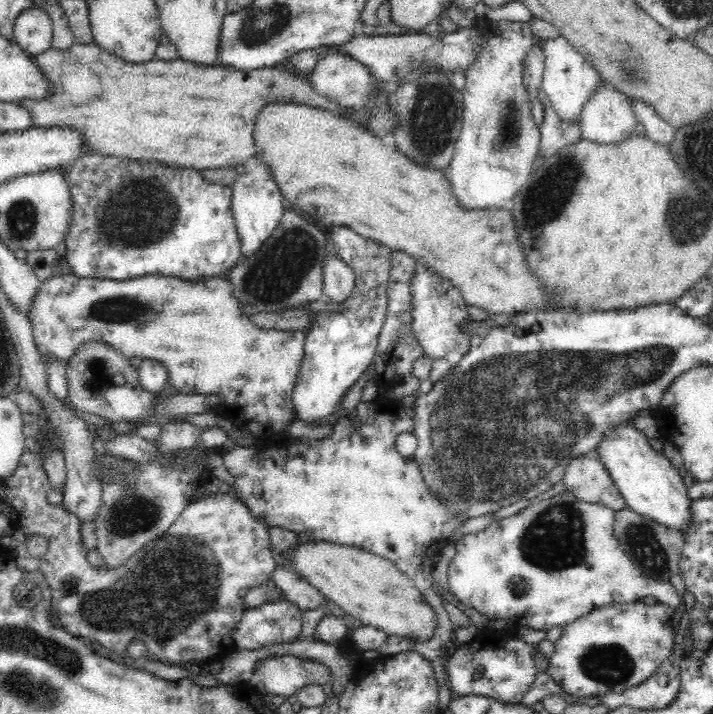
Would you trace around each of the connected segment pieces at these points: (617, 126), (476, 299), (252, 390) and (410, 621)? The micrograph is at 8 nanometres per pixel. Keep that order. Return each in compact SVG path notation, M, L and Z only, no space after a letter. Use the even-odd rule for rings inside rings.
M603 81L603 85L598 87L593 92L593 95L586 100L586 104L584 104L580 114L579 128L581 129L581 138L585 140L590 140L597 144L622 144L624 140L630 140L634 136L637 122L633 110L633 102L622 91L616 89L612 83Z
M275 102L275 104L266 105L265 108L262 108L258 112L256 125L253 129L253 138L258 148L257 156L263 160L262 162L264 162L265 166L269 167L276 185L278 185L278 189L280 189L281 195L285 198L287 204L296 208L297 211L300 212L302 210L304 212L306 210L308 216L312 216L312 218L316 218L316 220L320 220L324 224L338 224L350 227L356 234L375 241L378 245L384 245L392 252L405 252L416 261L421 260L425 262L440 278L448 279L452 283L452 286L460 291L467 305L479 306L482 310L486 310L486 312L491 314L511 314L515 316L522 314L526 308L552 309L552 306L554 306L554 303L550 302L550 298L548 298L548 290L540 284L540 280L528 268L524 250L522 250L522 246L518 242L516 222L512 220L510 208L466 210L460 207L458 201L456 201L456 197L454 197L454 193L452 193L452 185L448 181L446 172L441 172L441 170L437 170L436 168L421 166L409 160L408 156L402 156L398 152L392 136L387 135L384 138L374 137L361 126L356 126L356 124L350 122L348 118L342 119L336 117L326 109L314 108L311 105L298 104L298 102Z
M74 274L54 276L41 281L38 290L31 300L27 317L32 325L33 339L38 347L38 352L48 360L63 360L67 362L74 350L82 343L104 342L112 345L118 352L122 352L126 358L138 356L143 359L154 359L160 361L168 370L168 385L177 390L177 394L201 394L218 395L220 404L214 408L214 413L226 420L230 420L233 426L239 430L248 430L256 437L263 433L266 436L286 430L287 426L296 420L294 413L294 403L292 403L293 388L298 380L300 363L304 356L305 331L285 331L284 329L258 328L249 319L249 316L241 313L241 305L233 297L231 284L224 276L192 280L182 280L176 277L146 275L135 279L123 281L110 279L95 279L92 277L80 278Z
M313 539L292 548L288 559L301 578L308 581L326 599L334 602L346 615L353 616L357 624L364 627L374 626L390 636L399 636L420 643L429 641L434 636L437 626L435 611L426 603L426 599L414 586L412 580L400 572L391 560L354 546Z

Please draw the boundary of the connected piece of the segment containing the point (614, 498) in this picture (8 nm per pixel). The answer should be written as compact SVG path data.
M594 449L568 463L563 482L566 492L584 502L602 504L616 512L627 506Z

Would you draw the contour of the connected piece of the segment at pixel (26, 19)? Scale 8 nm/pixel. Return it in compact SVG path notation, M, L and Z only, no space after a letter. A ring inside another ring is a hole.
M27 8L16 17L12 40L32 57L42 54L52 46L52 23L44 9Z

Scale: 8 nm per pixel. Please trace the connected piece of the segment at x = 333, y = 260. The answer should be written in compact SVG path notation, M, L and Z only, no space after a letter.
M327 253L323 260L323 298L343 303L353 291L355 276L352 268L338 255Z

